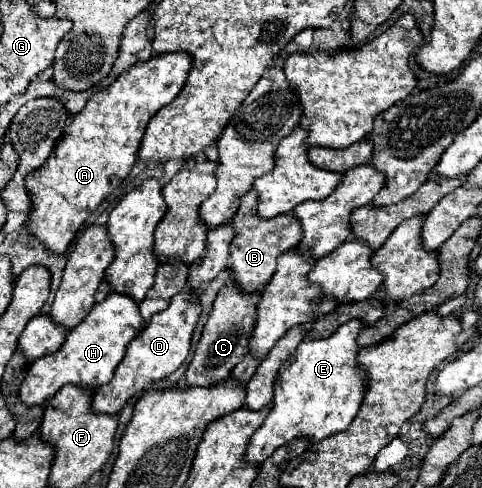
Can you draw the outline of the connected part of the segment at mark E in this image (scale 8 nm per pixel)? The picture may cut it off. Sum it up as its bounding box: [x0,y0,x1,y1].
[246,321,368,467]

